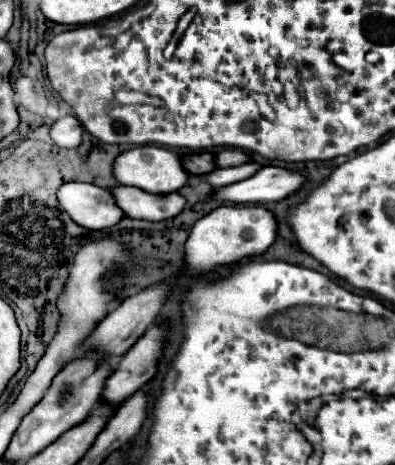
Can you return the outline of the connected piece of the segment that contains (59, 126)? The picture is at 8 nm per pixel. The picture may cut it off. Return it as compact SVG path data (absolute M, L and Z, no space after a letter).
M64 116L52 124L50 136L56 146L60 148L78 148L82 144L82 126L78 118L74 116Z

